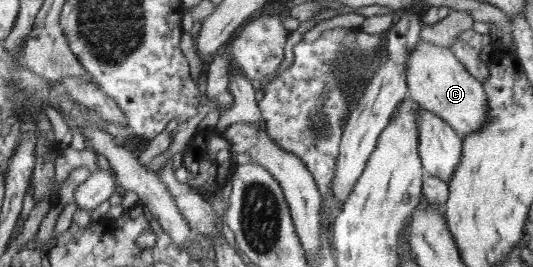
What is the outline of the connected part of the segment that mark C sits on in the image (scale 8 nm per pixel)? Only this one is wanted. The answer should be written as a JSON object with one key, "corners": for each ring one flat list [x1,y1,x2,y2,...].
{"corners":[[420,39,407,59,407,96,446,121,462,138,488,122,489,107,483,82,470,75,450,47]]}

